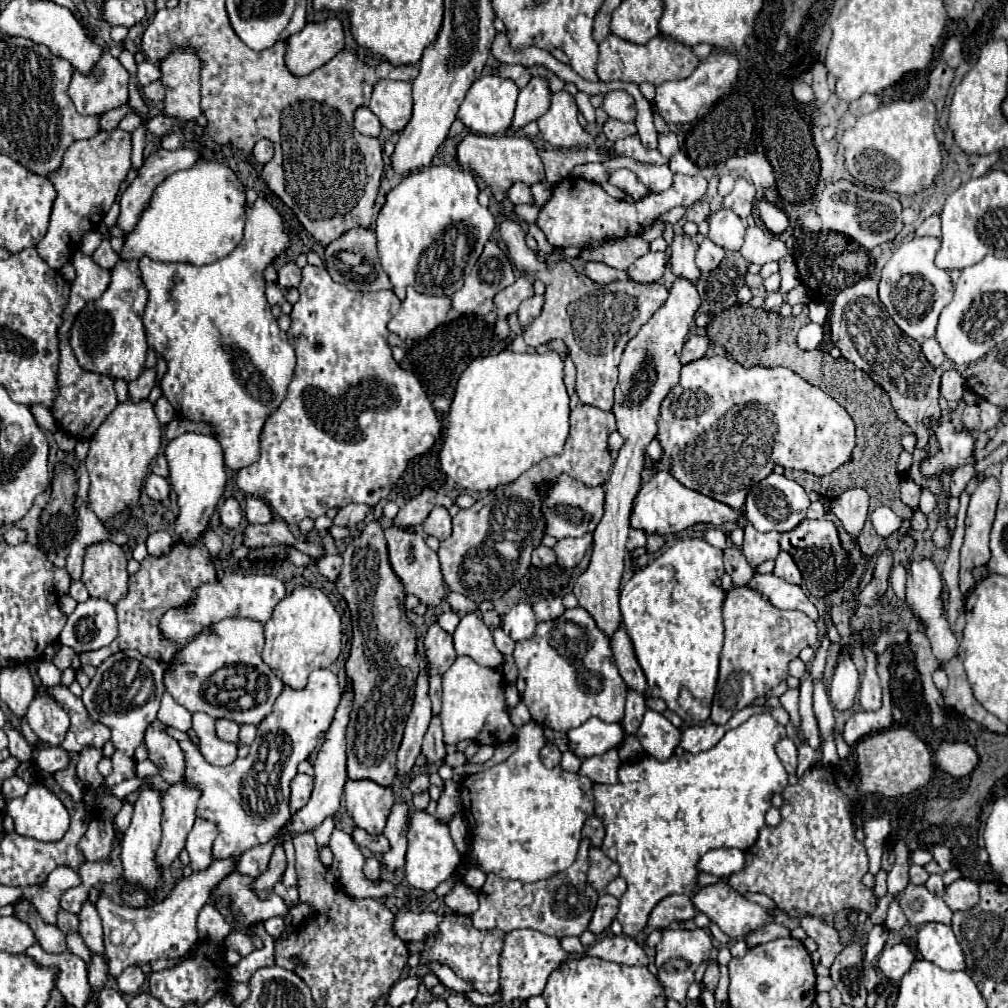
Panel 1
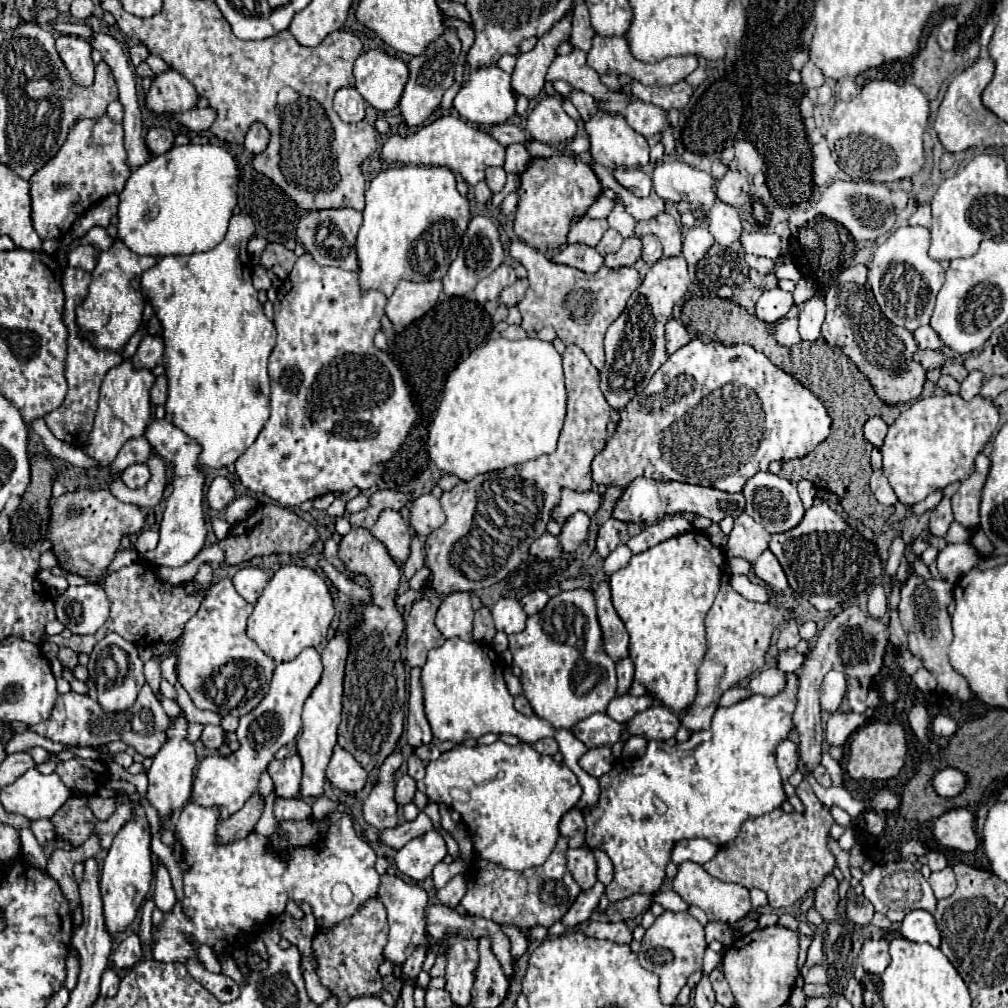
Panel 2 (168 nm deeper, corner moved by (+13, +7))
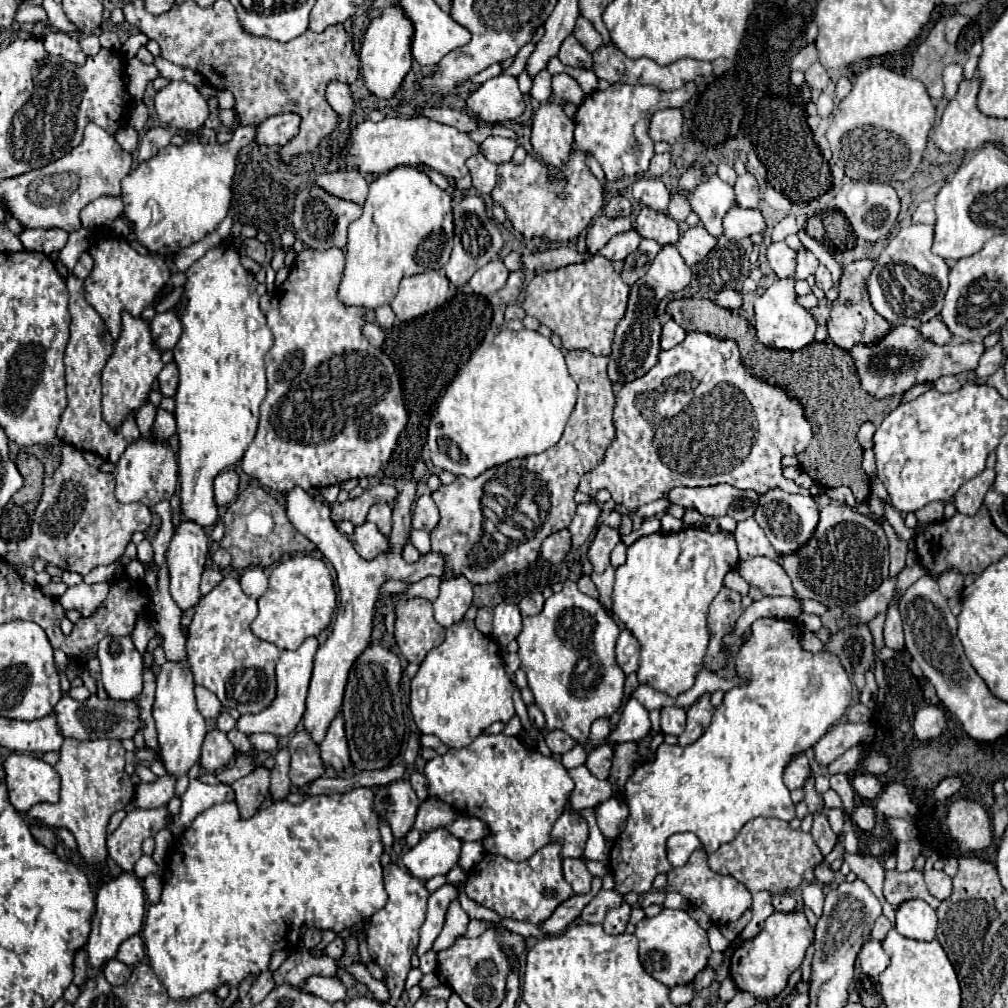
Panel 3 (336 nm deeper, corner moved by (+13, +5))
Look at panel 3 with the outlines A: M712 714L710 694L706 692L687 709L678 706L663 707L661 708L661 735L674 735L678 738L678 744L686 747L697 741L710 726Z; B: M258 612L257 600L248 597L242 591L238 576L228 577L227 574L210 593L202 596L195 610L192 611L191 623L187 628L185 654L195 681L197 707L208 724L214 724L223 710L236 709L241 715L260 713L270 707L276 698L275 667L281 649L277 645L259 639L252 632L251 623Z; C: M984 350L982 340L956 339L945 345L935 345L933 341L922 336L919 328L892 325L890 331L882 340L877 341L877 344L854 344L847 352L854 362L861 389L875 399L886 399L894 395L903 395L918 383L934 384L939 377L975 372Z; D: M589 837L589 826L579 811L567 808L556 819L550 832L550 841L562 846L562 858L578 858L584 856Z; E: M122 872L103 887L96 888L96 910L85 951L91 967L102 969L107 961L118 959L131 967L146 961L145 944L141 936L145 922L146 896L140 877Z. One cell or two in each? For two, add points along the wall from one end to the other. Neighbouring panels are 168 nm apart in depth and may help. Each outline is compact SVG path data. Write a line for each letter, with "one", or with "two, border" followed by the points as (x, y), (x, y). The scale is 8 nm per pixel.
A: two, border (687, 709), (685, 726), (678, 737)
B: two, border (195, 685), (205, 686), (214, 694), (225, 709)
C: one
D: one
E: two, border (140, 934), (136, 933), (126, 938), (117, 948), (116, 957)

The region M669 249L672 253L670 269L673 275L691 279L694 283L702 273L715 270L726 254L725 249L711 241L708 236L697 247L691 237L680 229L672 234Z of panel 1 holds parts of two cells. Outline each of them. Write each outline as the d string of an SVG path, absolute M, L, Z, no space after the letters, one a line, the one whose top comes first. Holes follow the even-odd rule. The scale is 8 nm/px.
M680 229L672 234L672 242L669 246L672 256L670 256L670 269L673 275L679 278L691 279L694 283L700 278L702 272L699 271L696 263L696 250L691 237Z
M708 236L700 243L696 250L696 263L702 273L711 272L722 262L725 256L725 249L711 241Z

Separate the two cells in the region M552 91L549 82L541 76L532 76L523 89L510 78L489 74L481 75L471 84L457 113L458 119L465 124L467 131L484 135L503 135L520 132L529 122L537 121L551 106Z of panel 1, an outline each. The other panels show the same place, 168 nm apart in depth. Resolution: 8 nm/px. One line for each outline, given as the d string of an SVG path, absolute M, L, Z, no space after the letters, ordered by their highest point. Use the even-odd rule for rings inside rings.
M481 75L471 84L457 113L467 131L484 135L503 135L510 132L520 88L510 78Z
M532 76L529 83L523 89L520 89L516 102L515 114L510 127L510 132L520 132L520 128L529 122L537 121L543 116L551 106L552 91L549 88L549 82L541 76Z

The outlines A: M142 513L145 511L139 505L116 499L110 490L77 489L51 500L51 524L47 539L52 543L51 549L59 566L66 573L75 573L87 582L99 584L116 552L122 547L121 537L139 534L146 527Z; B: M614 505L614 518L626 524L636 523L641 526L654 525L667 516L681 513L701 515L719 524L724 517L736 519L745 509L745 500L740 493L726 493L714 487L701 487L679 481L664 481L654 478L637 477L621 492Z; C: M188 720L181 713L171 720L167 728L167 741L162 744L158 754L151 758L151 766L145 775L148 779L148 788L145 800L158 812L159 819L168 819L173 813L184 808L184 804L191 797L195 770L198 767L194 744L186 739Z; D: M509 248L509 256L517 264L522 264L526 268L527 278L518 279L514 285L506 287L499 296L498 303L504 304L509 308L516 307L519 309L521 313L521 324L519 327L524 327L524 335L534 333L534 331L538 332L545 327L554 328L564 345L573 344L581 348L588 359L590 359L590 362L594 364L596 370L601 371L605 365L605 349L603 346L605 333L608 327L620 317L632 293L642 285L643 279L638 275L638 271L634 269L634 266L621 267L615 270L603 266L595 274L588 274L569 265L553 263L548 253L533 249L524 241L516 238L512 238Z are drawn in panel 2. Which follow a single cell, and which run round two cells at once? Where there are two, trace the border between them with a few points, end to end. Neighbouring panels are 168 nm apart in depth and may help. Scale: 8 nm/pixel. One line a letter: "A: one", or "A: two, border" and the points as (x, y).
A: one
B: one
C: one
D: two, border (527, 278), (528, 285), (525, 293), (516, 307)

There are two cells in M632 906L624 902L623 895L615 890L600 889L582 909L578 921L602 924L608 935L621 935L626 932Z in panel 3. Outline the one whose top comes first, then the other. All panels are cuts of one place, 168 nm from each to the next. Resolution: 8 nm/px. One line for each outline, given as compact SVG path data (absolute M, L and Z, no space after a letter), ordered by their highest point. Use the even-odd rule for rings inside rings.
M600 889L598 894L586 904L584 909L582 909L578 921L590 924L602 924L606 912L612 909L612 907L618 907L618 905L621 905L623 902L623 895L617 893L617 891Z
M623 902L618 907L612 907L606 912L602 927L608 935L621 935L626 932L626 927L629 923L632 906Z

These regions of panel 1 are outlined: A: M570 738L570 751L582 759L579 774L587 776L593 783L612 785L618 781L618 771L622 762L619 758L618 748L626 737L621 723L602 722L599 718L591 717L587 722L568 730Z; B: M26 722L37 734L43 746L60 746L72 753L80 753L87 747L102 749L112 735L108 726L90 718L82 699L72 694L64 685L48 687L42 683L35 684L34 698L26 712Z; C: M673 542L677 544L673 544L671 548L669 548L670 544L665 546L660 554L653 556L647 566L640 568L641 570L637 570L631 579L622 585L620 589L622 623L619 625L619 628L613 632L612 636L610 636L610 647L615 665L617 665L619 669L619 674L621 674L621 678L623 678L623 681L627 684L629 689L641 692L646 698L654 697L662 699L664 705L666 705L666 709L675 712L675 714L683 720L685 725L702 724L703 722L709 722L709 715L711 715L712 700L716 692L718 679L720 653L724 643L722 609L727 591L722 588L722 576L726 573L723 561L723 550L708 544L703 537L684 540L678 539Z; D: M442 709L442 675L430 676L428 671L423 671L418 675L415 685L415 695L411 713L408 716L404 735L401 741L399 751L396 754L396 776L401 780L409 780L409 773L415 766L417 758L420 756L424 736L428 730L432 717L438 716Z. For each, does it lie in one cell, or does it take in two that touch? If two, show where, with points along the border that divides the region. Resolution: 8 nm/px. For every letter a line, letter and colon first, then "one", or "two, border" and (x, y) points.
A: two, border (615, 749), (608, 749), (604, 753), (582, 759)
B: two, border (50, 687), (50, 693), (67, 712), (69, 718), (67, 731), (59, 745)
C: two, border (622, 622), (632, 642), (636, 660), (644, 674), (650, 696)
D: two, border (430, 676), (427, 681), (427, 694), (431, 702), (431, 712), (434, 715)

